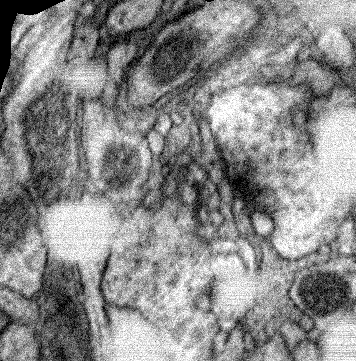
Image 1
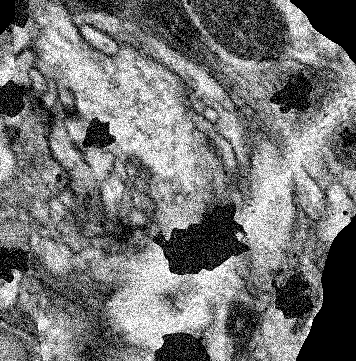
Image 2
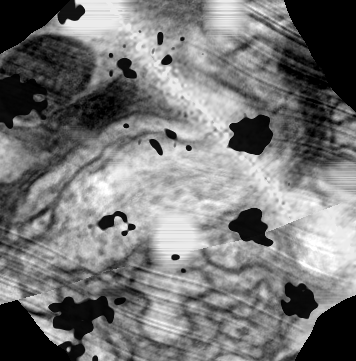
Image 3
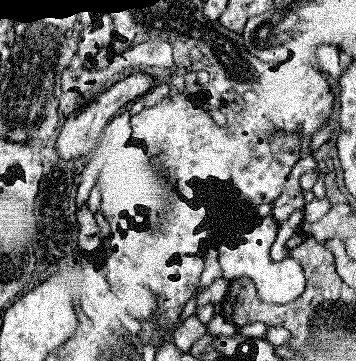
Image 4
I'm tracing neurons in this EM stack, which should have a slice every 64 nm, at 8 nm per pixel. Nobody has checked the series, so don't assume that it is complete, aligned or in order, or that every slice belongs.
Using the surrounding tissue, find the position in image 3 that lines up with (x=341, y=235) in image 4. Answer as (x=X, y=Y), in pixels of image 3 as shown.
(x=241, y=347)

